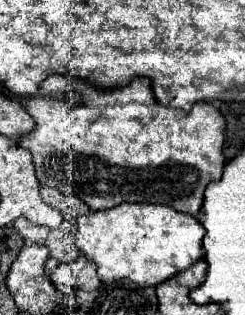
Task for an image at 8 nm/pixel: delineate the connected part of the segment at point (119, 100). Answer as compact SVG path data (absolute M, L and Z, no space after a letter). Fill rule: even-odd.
M48 76L40 86L40 96L26 102L28 114L36 120L36 128L20 138L20 146L30 150L36 166L36 178L40 184L58 188L64 194L78 196L92 210L108 210L122 202L150 202L166 204L178 212L198 216L204 200L204 190L210 182L220 180L224 164L226 120L208 102L198 102L190 112L162 106L150 88L146 78L134 78L128 86L114 90L90 88L88 84L74 84L66 76ZM74 86L84 96L84 104L76 106L68 100L48 98L64 94L64 88Z

